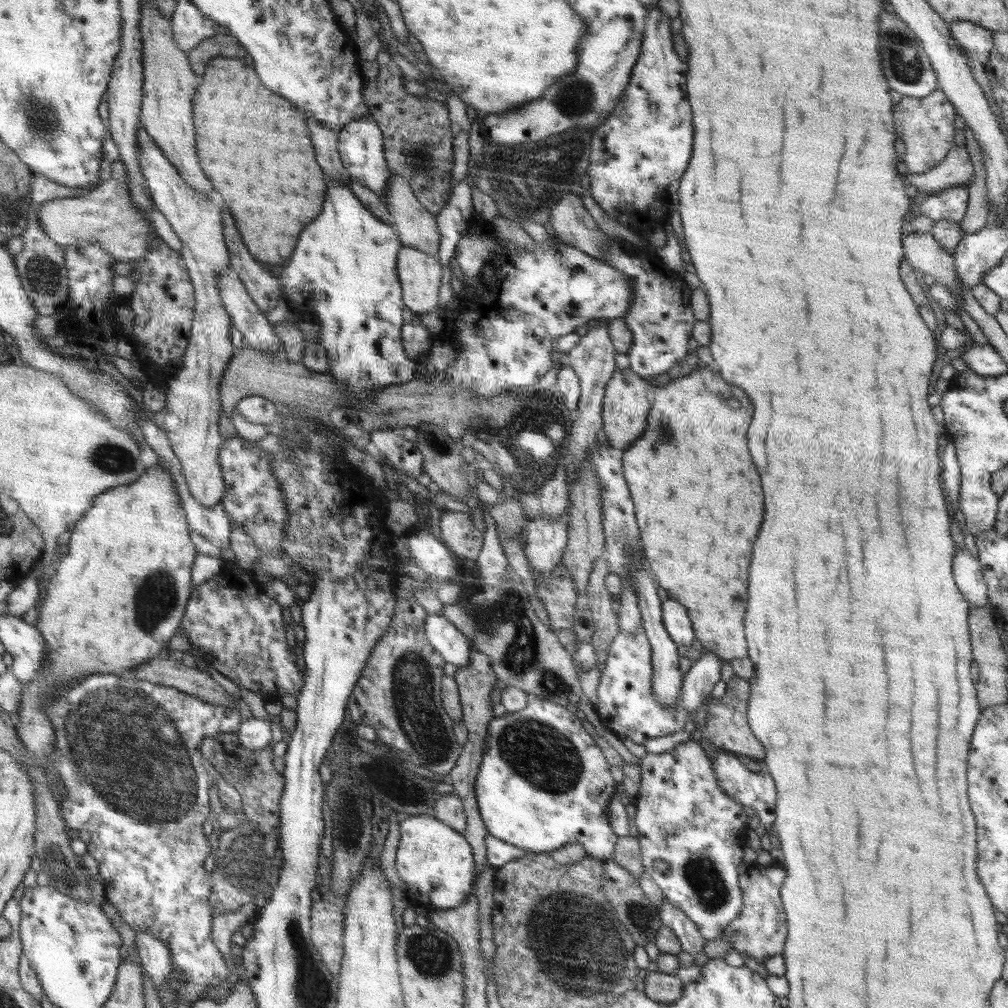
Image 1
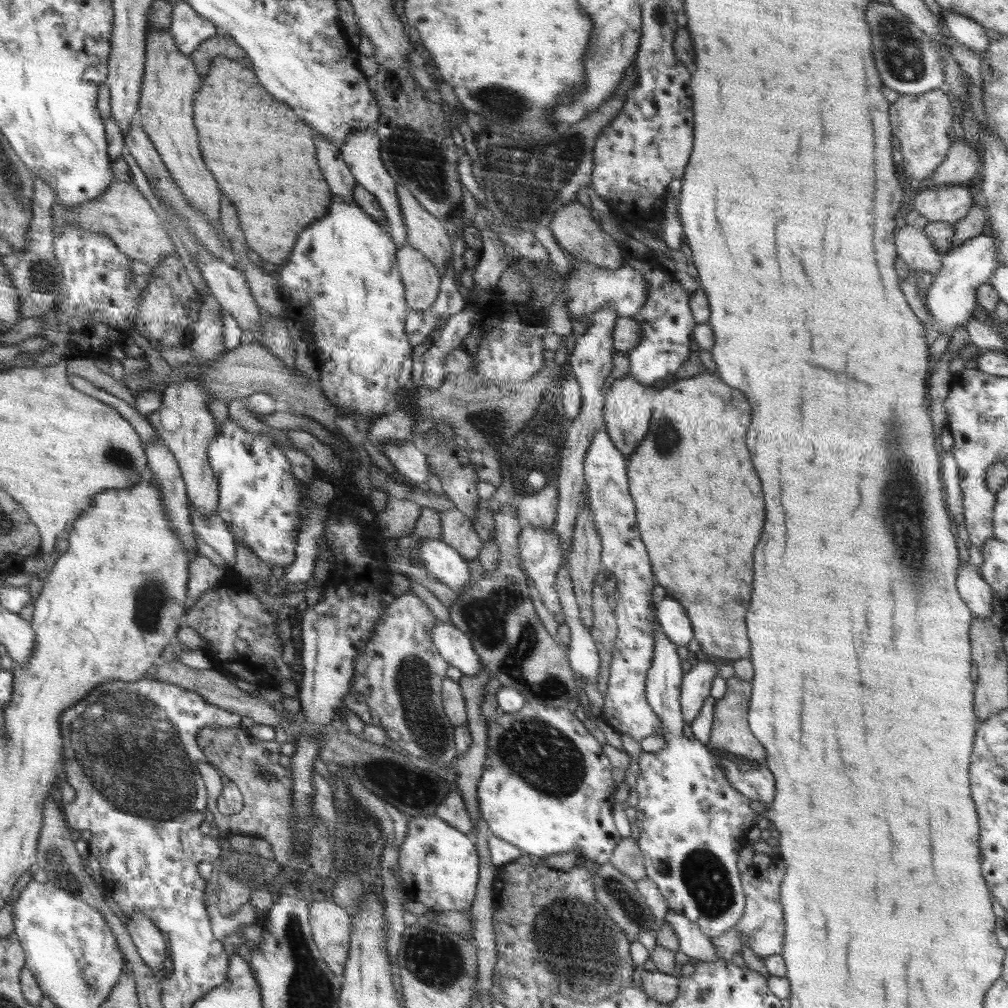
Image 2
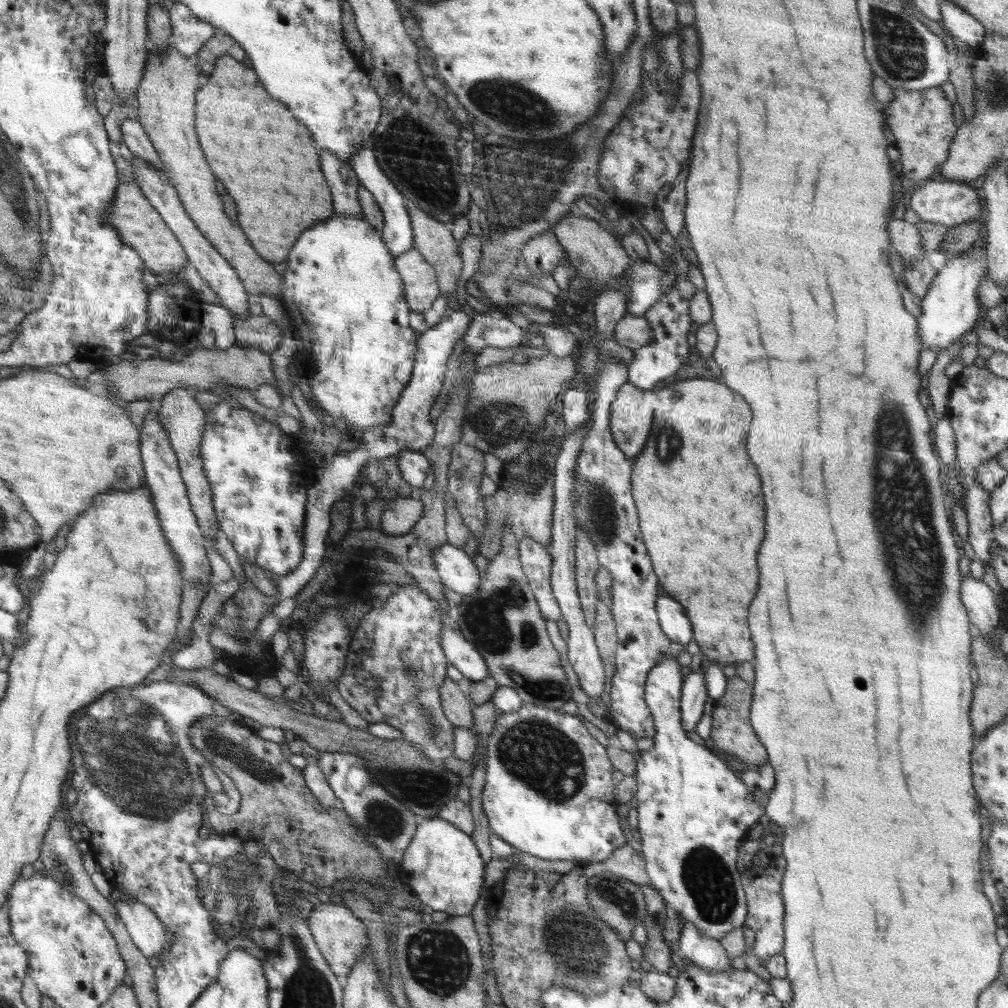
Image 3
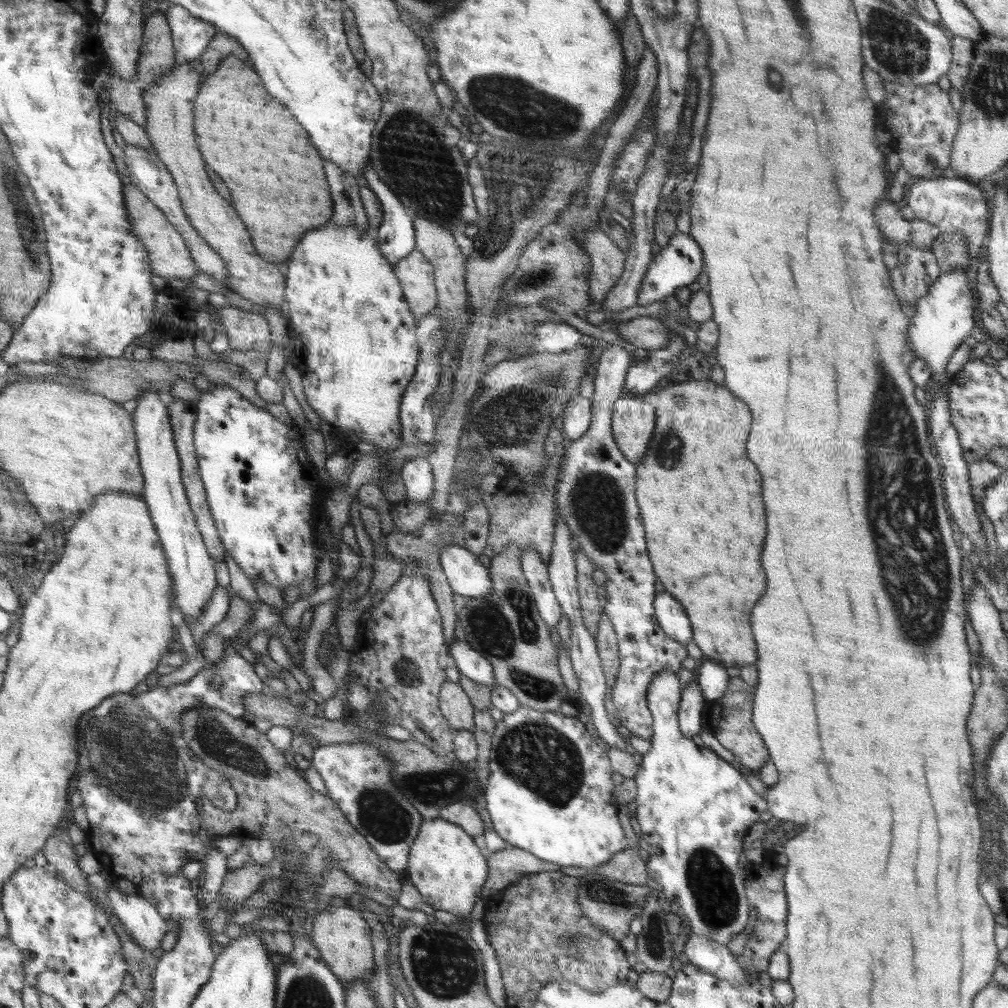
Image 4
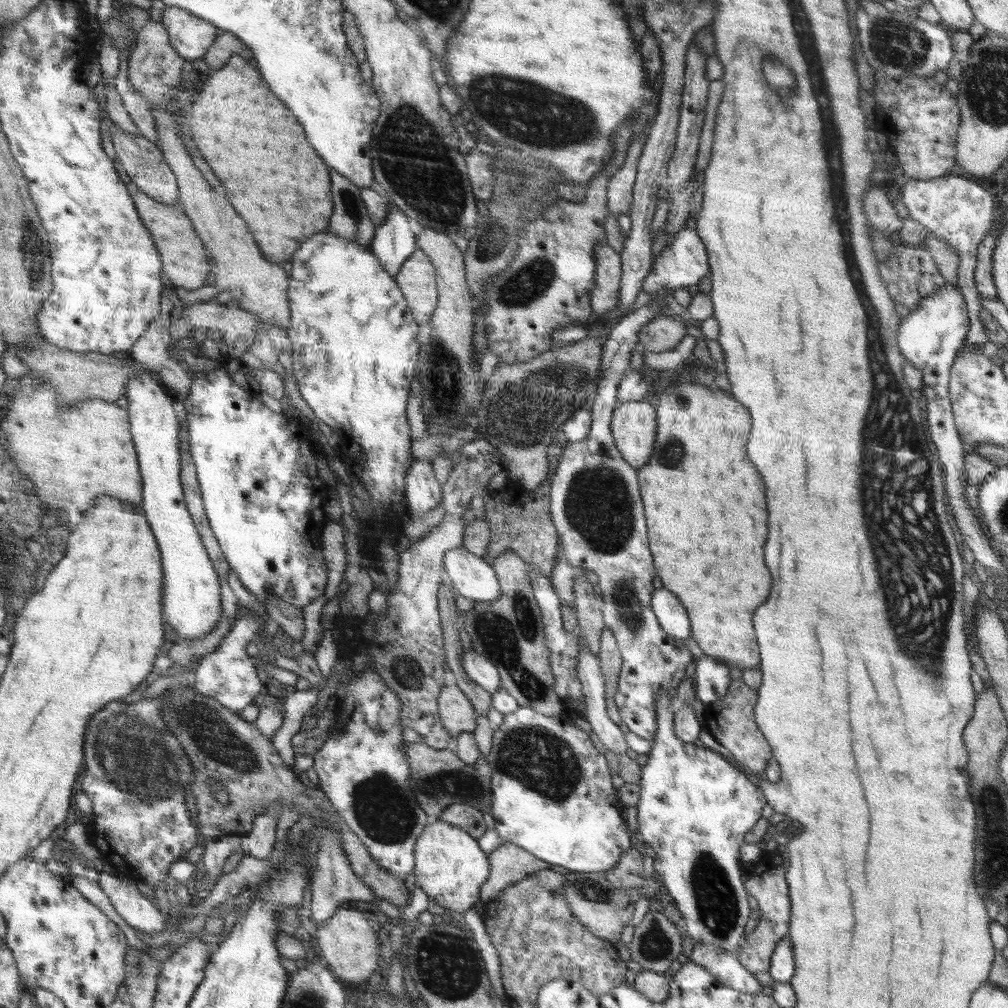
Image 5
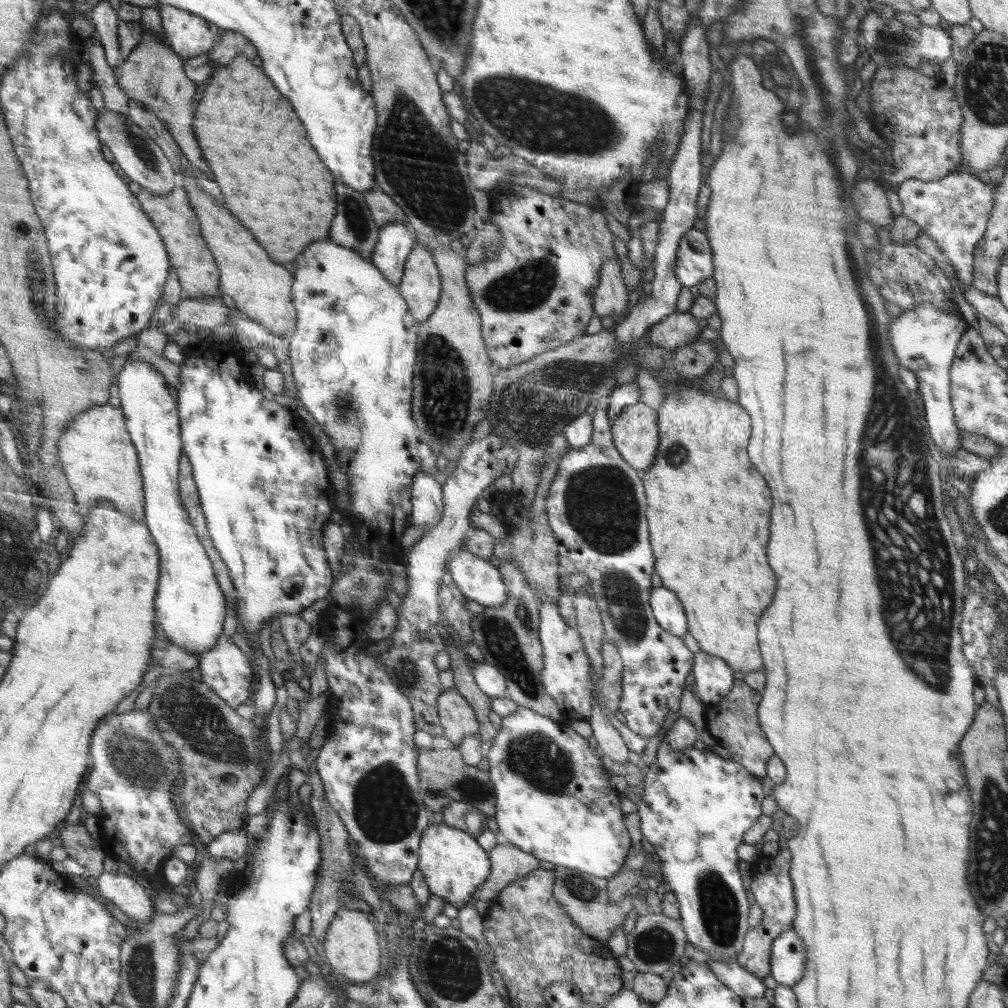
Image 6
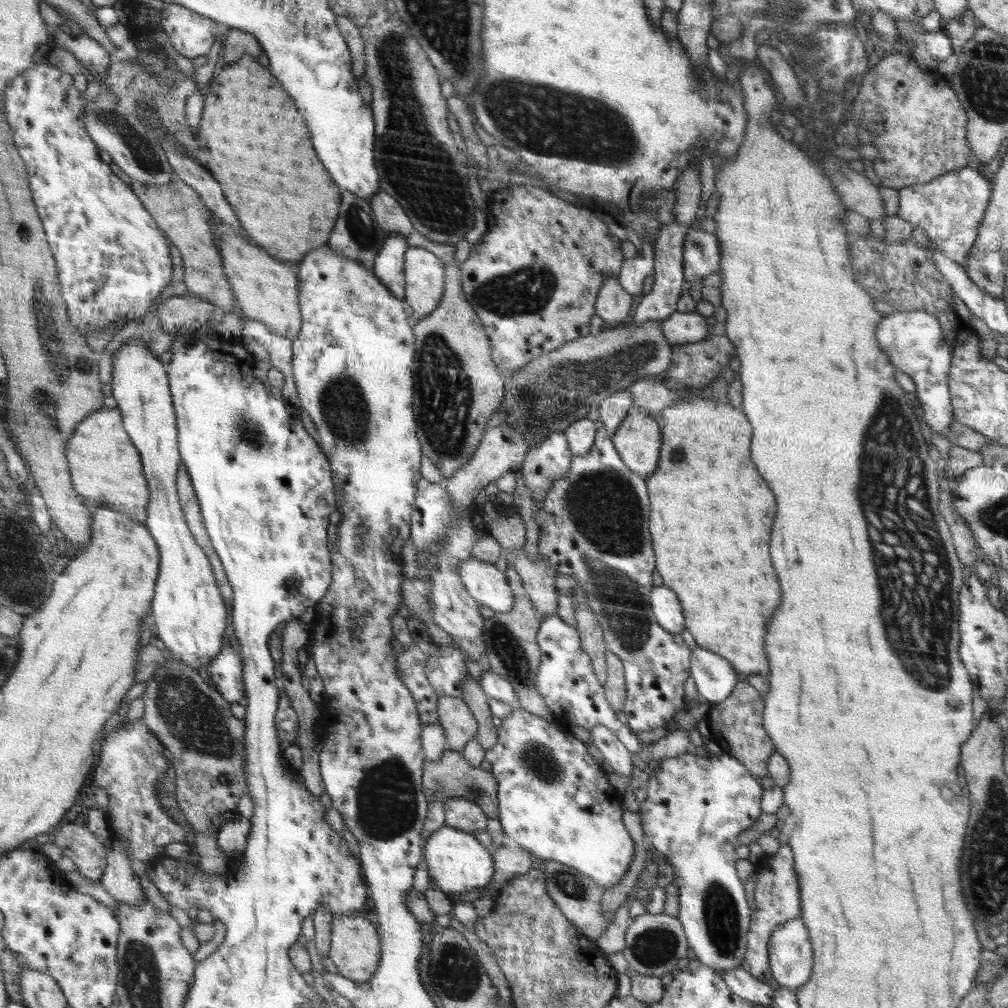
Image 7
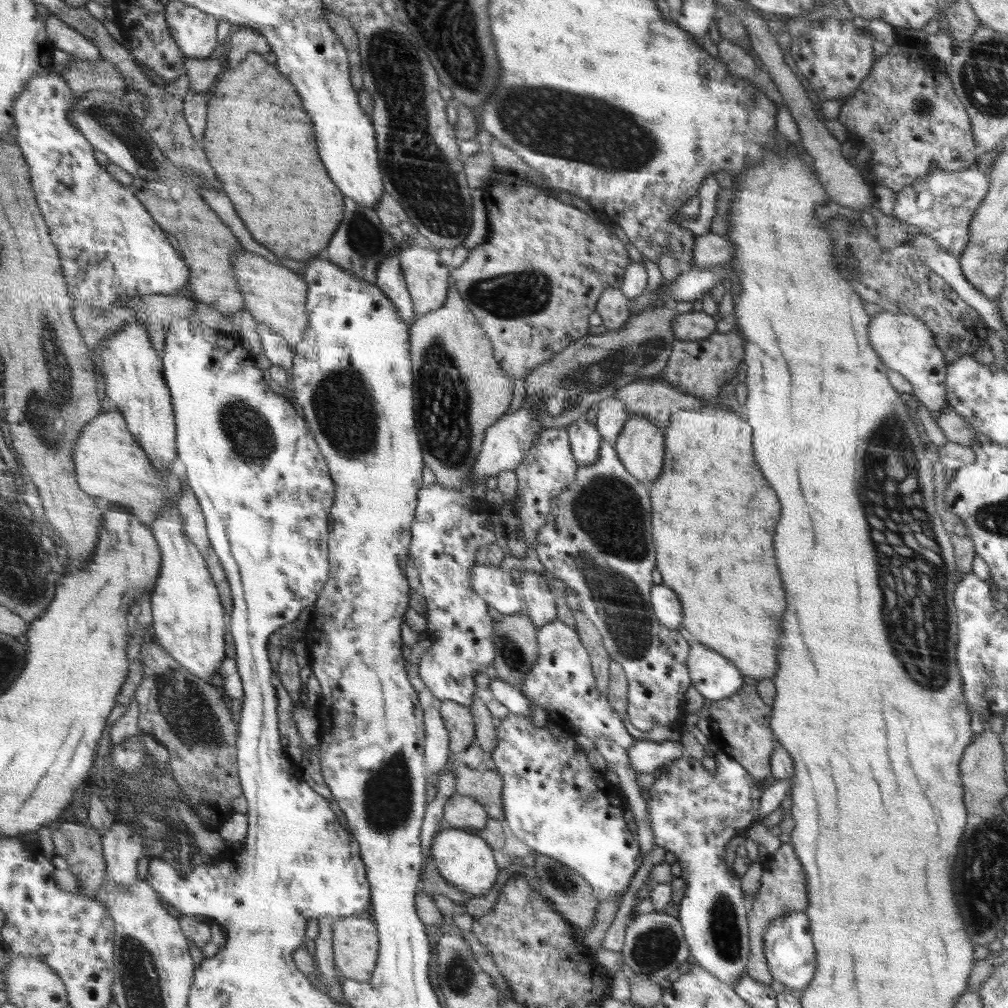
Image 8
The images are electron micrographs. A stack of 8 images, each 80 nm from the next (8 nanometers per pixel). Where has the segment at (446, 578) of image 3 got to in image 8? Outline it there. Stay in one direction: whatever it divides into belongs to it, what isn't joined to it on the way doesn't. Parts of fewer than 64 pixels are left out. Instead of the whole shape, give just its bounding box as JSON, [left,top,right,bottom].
[472,564,526,615]

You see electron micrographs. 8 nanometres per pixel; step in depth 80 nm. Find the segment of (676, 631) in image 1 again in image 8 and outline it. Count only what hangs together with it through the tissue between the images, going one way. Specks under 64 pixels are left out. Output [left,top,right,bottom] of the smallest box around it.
[652,584,683,631]

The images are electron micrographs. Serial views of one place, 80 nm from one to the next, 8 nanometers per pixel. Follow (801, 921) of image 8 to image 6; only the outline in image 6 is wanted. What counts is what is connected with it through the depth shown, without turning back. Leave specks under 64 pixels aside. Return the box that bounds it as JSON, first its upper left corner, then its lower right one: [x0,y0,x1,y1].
[770,926,805,985]

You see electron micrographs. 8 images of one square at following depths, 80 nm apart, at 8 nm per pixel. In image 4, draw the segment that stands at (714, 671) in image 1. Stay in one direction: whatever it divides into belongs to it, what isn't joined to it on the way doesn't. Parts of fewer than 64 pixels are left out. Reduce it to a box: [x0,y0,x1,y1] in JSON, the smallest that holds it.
[677,678,705,739]

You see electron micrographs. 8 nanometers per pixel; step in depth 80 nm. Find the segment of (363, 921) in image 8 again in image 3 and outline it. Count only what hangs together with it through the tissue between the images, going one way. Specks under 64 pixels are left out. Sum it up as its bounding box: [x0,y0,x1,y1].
[310,903,368,982]

